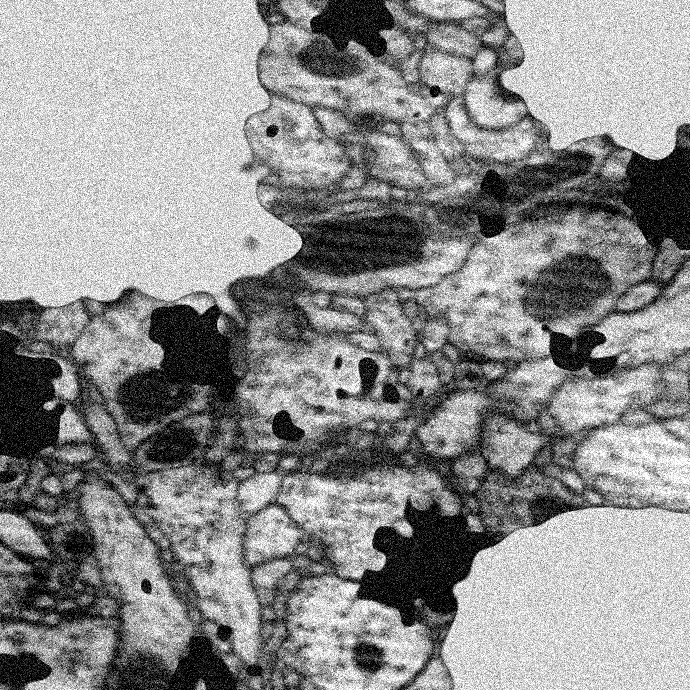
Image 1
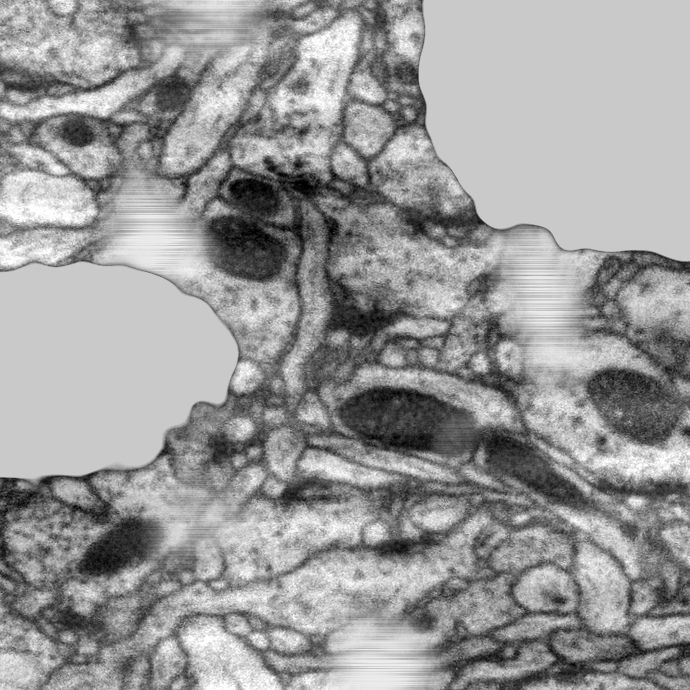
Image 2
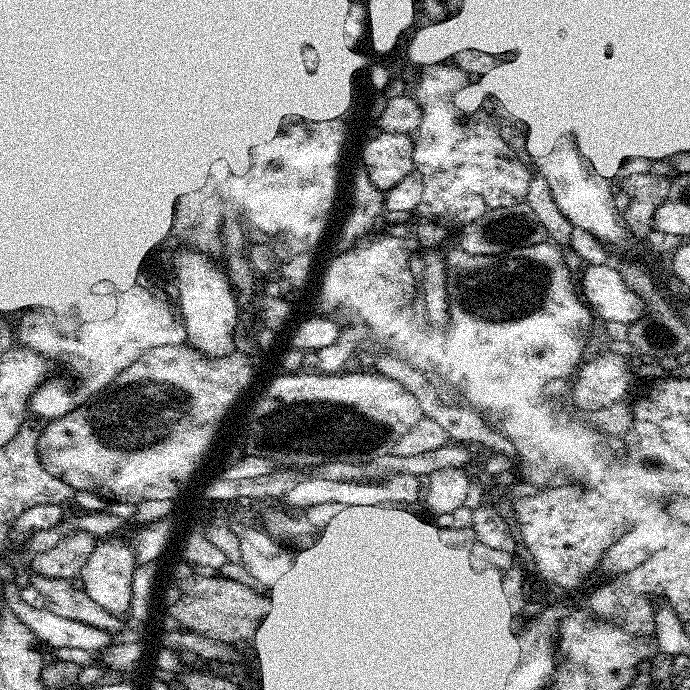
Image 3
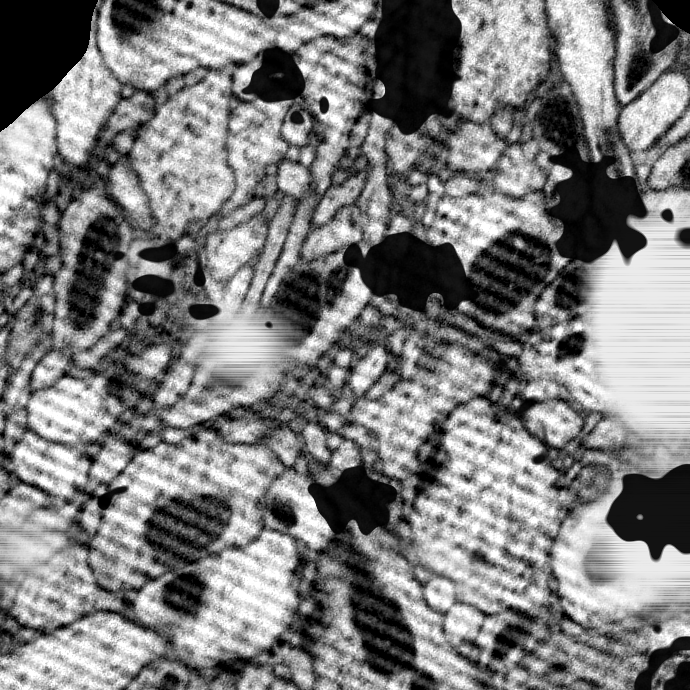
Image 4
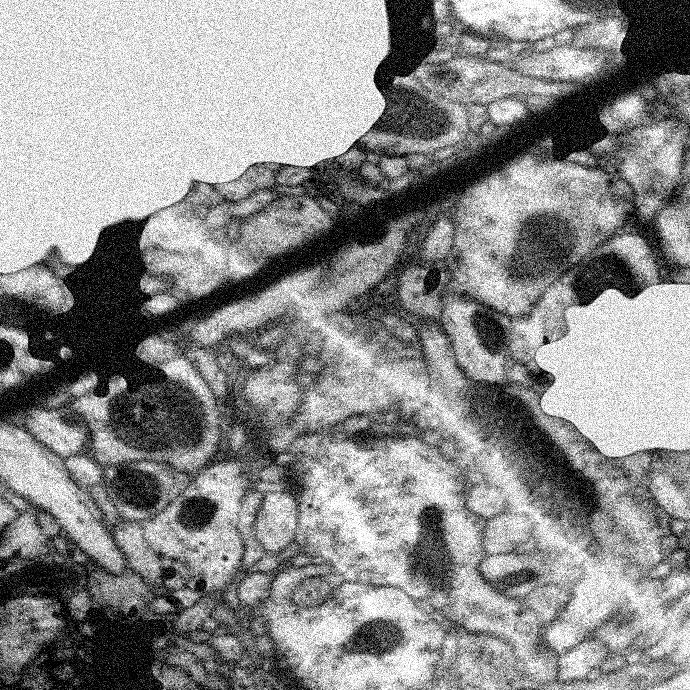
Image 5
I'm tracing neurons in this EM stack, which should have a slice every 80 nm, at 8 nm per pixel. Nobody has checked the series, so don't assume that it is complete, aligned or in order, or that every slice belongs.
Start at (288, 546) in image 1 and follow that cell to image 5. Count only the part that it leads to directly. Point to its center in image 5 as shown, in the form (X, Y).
(277, 524)

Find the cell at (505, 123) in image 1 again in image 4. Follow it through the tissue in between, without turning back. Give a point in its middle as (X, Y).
(54, 364)

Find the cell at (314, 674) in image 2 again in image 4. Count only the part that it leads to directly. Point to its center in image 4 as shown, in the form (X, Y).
(85, 93)

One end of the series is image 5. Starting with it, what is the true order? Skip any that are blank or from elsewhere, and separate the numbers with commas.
5, 4, 3, 2, 1

